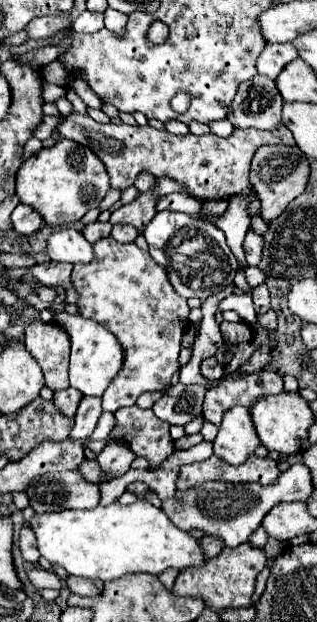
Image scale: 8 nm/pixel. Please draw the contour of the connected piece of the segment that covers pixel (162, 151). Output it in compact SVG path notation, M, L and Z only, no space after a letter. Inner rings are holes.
M71 113L57 127L61 137L77 141L89 147L95 155L101 157L105 169L111 177L111 185L117 189L127 189L133 185L135 177L141 171L149 171L153 177L169 175L175 181L183 183L189 195L197 199L229 199L237 193L247 191L249 185L249 163L259 145L295 145L291 131L285 125L279 125L271 131L263 129L235 129L231 137L223 139L215 133L205 135L173 135L169 131L159 131L149 125L125 125L125 123L107 123L101 125L93 121L89 115ZM117 141L117 143L115 143Z

